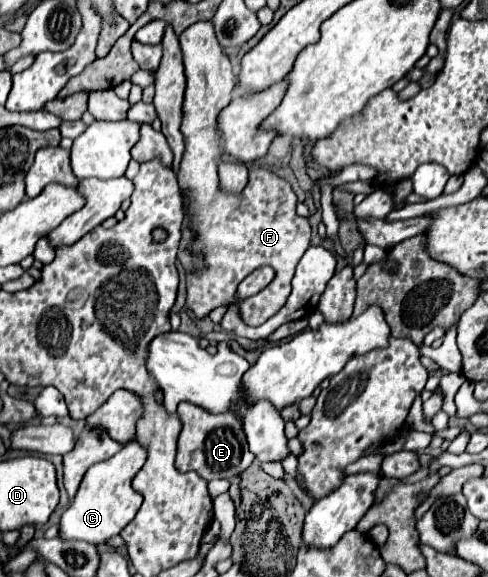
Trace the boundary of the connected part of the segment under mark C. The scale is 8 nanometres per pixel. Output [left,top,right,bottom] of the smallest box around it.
[61,439,147,545]

